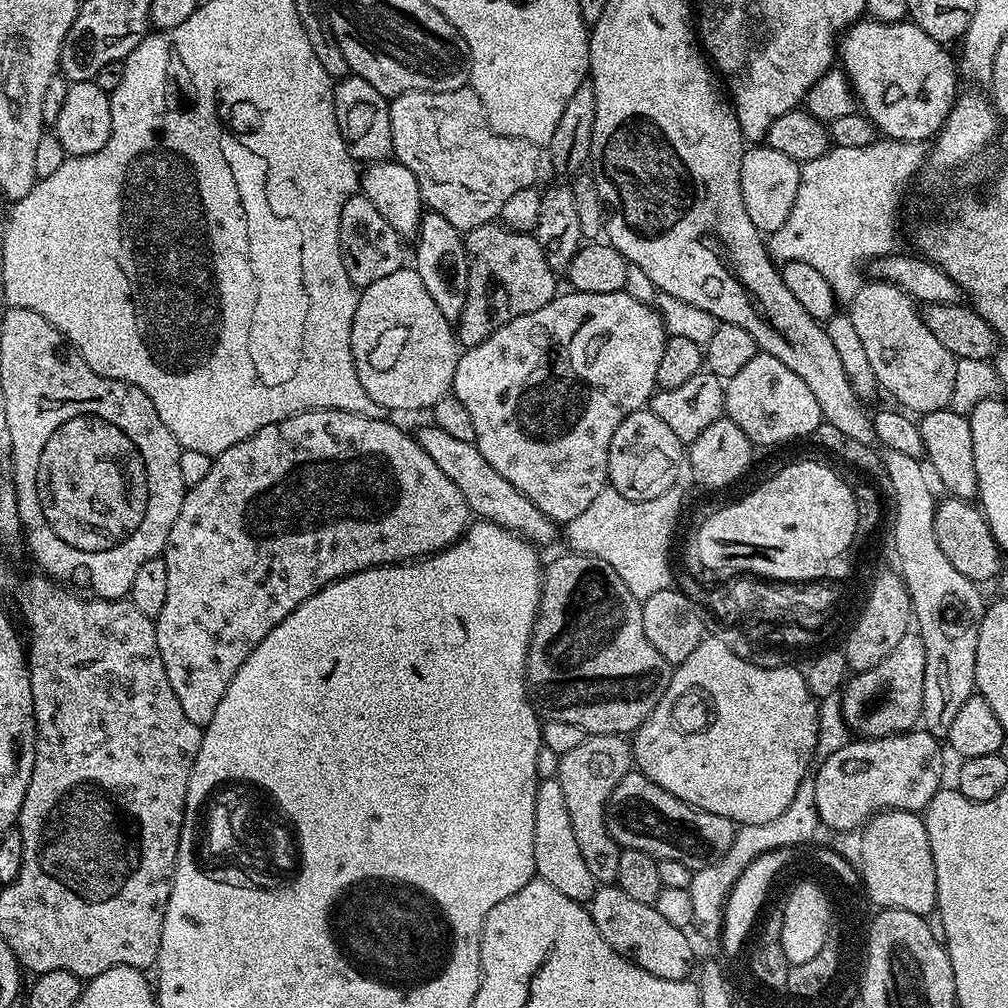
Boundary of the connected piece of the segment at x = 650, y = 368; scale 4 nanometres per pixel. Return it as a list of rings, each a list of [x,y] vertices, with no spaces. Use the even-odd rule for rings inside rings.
[[[568,290],[565,296],[564,293],[557,294],[546,306],[542,306],[542,310],[534,310],[534,314],[522,314],[506,322],[506,326],[494,330],[494,334],[490,334],[490,338],[486,338],[478,346],[463,349],[454,370],[451,395],[456,396],[458,402],[462,402],[462,406],[466,406],[466,411],[470,413],[474,422],[475,445],[482,458],[486,458],[486,462],[490,462],[490,466],[494,466],[494,470],[498,470],[498,474],[506,478],[506,482],[526,494],[526,498],[530,498],[530,502],[534,502],[534,506],[538,506],[542,514],[555,520],[557,525],[566,526],[571,520],[578,518],[578,514],[582,514],[582,510],[586,510],[586,506],[590,506],[590,502],[594,502],[594,498],[598,498],[600,491],[608,484],[610,438],[614,438],[614,430],[622,426],[626,417],[641,411],[651,401],[652,393],[657,391],[658,362],[662,362],[665,339],[664,319],[653,305],[643,304],[625,291],[586,294]]]

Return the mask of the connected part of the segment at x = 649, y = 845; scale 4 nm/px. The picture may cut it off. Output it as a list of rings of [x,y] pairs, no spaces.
[[[635,770],[627,772],[622,782],[614,786],[608,799],[606,826],[621,849],[642,850],[657,860],[682,862],[682,866],[693,870],[723,858],[738,829],[731,820],[722,818],[722,814],[703,812],[674,798],[674,794]]]

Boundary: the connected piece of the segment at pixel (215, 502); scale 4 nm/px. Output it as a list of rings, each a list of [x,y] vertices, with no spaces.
[[[333,408],[299,412],[277,424],[262,426],[262,430],[250,434],[250,438],[230,446],[230,450],[222,450],[222,454],[214,457],[210,474],[185,491],[182,510],[178,510],[174,526],[170,526],[162,553],[162,559],[166,562],[166,603],[162,605],[162,614],[155,616],[154,623],[162,666],[166,666],[166,678],[170,678],[170,686],[174,686],[174,694],[178,694],[178,702],[190,722],[207,726],[212,721],[214,710],[218,710],[218,702],[222,702],[242,662],[246,662],[262,638],[266,638],[266,634],[270,634],[278,622],[298,610],[306,598],[318,594],[318,590],[344,576],[358,574],[367,568],[384,568],[387,564],[402,564],[430,556],[433,552],[449,548],[464,535],[470,524],[470,513],[466,498],[462,498],[462,490],[458,490],[458,486],[454,486],[454,482],[442,474],[411,431],[403,432],[390,420],[366,418],[362,414],[350,414]]]

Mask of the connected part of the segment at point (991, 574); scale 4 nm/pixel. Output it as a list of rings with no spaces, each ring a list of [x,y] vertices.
[[[956,496],[941,499],[934,514],[934,538],[938,538],[938,546],[942,546],[942,554],[946,554],[954,570],[966,574],[969,582],[995,581],[999,577],[1002,571],[1000,547],[992,537],[988,519],[973,501],[960,500]]]

